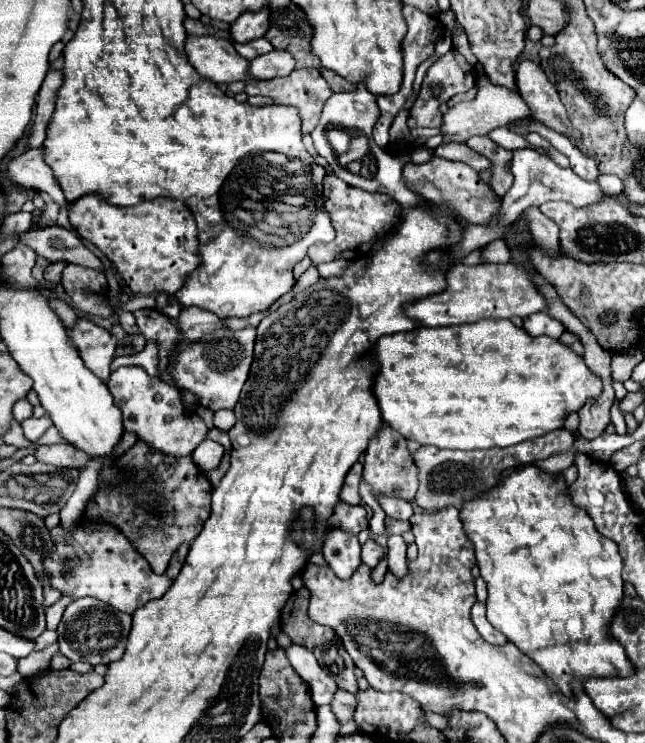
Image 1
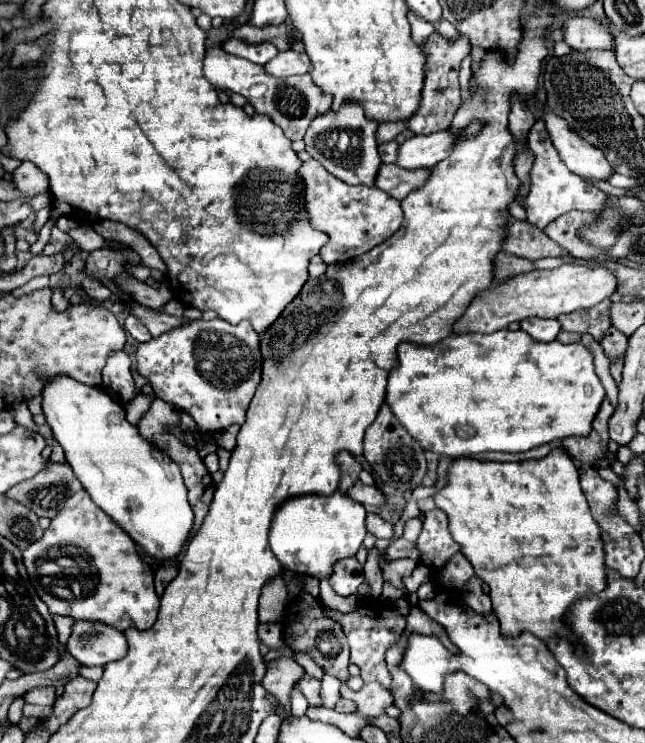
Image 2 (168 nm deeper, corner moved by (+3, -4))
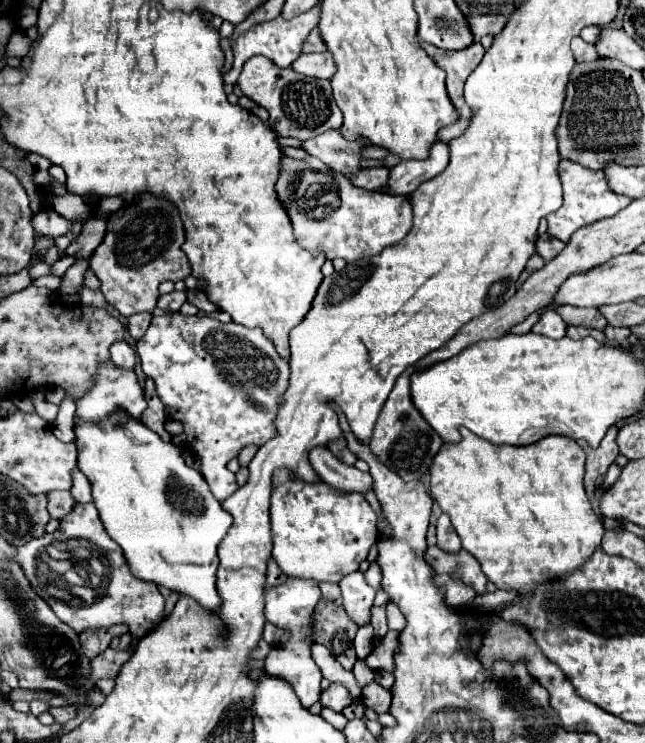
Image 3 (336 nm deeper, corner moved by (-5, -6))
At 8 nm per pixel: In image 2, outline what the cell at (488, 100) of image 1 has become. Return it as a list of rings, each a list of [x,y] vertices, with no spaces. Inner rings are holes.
[[[473,120],[469,126],[461,128],[459,134],[455,134],[451,128],[445,128],[443,132],[435,132],[427,136],[425,134],[413,136],[399,146],[397,164],[407,170],[433,168],[437,162],[445,160],[453,152],[455,144],[461,138],[473,138],[483,126],[485,126],[483,122]]]

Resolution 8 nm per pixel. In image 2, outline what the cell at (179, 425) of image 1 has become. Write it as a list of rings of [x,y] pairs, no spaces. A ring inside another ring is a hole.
[[[123,350],[113,352],[109,356],[107,366],[103,368],[101,388],[123,408],[127,408],[131,400],[137,396],[133,374],[131,374],[131,360]]]

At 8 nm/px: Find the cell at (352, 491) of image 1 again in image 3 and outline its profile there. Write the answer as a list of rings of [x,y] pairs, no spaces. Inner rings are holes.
[[[337,438],[335,442],[329,442],[329,450],[331,450],[339,460],[343,460],[345,464],[355,464],[355,460],[357,460],[357,456],[347,448],[345,438]]]

